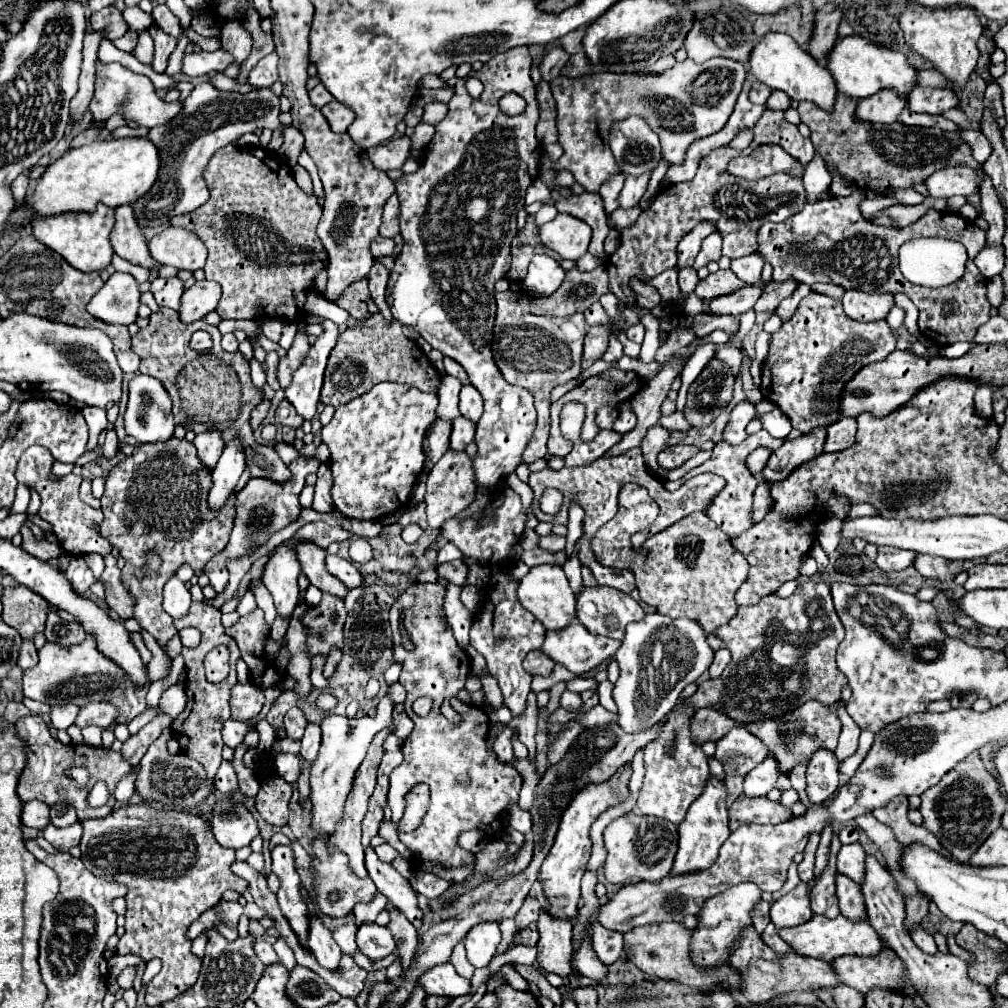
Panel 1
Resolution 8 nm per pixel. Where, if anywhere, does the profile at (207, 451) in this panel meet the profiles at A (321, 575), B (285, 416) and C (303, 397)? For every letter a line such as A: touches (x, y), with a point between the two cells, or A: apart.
A: apart
B: apart
C: apart

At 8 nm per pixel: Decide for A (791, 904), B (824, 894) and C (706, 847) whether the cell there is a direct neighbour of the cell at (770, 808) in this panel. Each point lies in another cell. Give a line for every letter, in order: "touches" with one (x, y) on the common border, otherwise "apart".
A: apart
B: apart
C: touches (728, 821)

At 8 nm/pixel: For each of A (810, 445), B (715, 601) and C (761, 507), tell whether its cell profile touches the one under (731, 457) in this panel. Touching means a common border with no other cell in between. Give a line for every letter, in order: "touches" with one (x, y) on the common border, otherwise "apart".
A: touches (779, 446)
B: touches (716, 525)
C: touches (751, 502)

